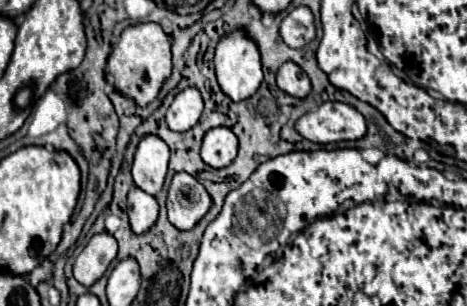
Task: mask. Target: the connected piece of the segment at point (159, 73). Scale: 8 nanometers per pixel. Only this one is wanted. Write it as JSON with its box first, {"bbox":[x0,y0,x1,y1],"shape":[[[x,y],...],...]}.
{"bbox":[108,24,172,106],"shape":[[[138,24],[130,26],[122,32],[120,40],[112,46],[112,54],[108,58],[108,72],[114,78],[114,88],[126,98],[134,100],[138,106],[148,106],[156,100],[164,82],[172,74],[172,50],[170,38],[158,24]]]}

